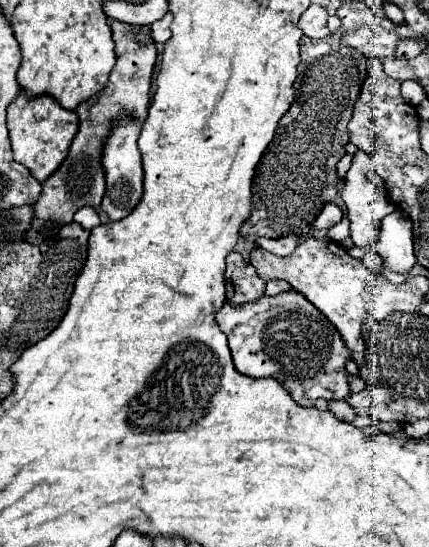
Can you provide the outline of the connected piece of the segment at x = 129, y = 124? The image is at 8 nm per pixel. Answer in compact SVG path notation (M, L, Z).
M120 118L114 126L114 132L104 144L104 156L102 156L102 166L106 172L106 194L102 200L102 210L110 216L110 220L122 220L126 218L142 200L144 186L142 186L142 160L140 160L140 150L136 146L136 140L140 136L140 124L132 118Z

